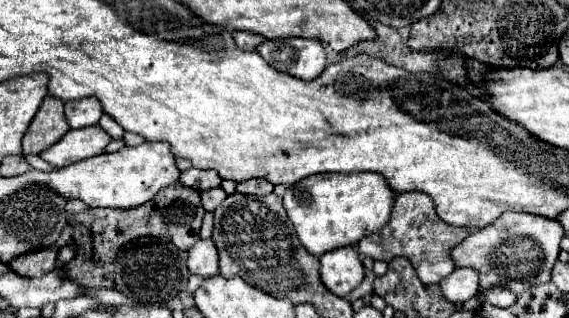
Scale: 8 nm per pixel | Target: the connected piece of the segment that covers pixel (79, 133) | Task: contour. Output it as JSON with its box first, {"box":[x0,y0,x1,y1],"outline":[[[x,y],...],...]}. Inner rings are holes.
{"box":[40,125,110,167],"outline":[[[100,125],[70,129],[56,145],[52,145],[48,151],[42,151],[40,157],[54,167],[66,167],[80,159],[104,153],[108,143],[110,135]]]}

